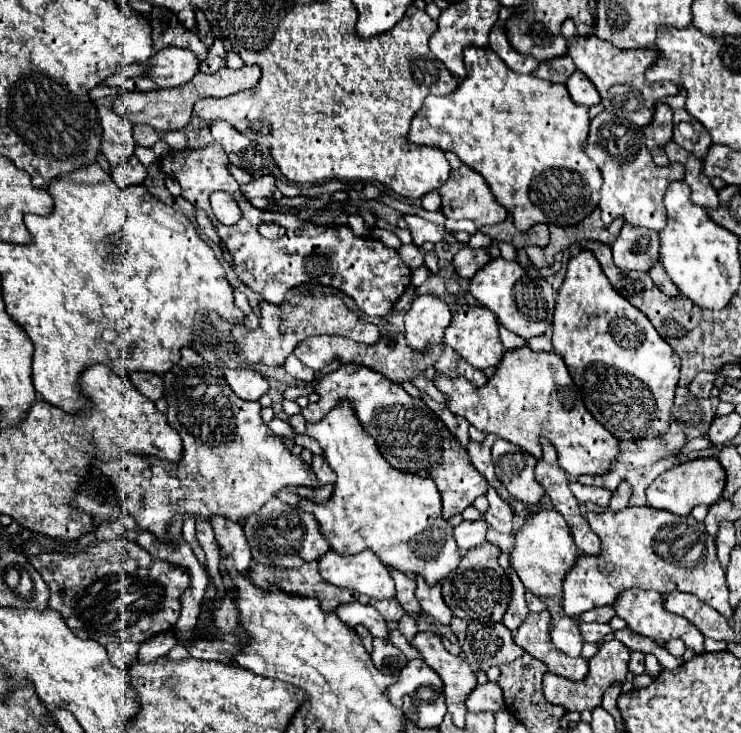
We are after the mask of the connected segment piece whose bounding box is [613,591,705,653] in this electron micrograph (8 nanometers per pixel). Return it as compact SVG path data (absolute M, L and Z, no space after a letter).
M623 591L621 597L615 601L615 611L621 619L627 621L629 629L639 633L639 635L645 635L653 641L669 641L669 639L683 639L685 647L691 649L693 653L703 653L703 641L705 637L697 631L697 627L693 627L691 623L687 623L685 619L681 619L679 615L673 615L669 611L665 611L663 607L663 595L657 593L657 591Z

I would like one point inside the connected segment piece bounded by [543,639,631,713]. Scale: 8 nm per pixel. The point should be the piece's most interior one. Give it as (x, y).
(609, 666)

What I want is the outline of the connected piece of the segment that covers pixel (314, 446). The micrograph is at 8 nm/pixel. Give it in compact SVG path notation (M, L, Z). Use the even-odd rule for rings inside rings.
M297 435L297 437L295 437L295 443L301 445L303 449L309 449L313 455L323 455L319 443L317 443L313 437L309 437L309 435Z

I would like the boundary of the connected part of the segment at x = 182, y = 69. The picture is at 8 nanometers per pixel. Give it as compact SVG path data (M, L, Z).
M165 47L149 59L149 77L159 87L181 87L199 73L199 59L189 49Z

